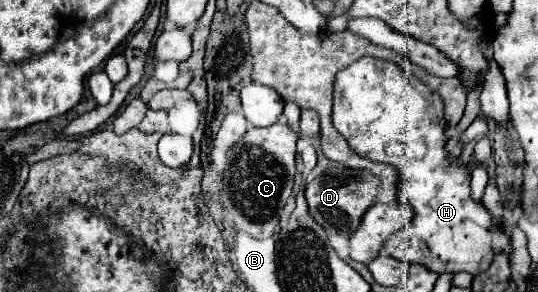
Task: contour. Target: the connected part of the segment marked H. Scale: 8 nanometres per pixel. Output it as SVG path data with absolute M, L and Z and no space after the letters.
M360 58L336 74L332 120L334 120L334 128L344 138L348 138L348 144L352 146L354 152L374 162L392 164L400 172L400 198L414 206L416 216L408 228L396 232L384 244L384 250L390 256L404 260L408 264L412 262L424 264L430 270L436 270L438 274L446 270L454 270L454 272L468 270L476 276L492 264L492 258L498 250L504 250L506 254L512 250L510 238L504 234L504 230L476 224L480 220L478 220L478 212L474 216L474 208L472 208L474 202L470 198L470 174L468 168L460 166L458 160L450 162L446 158L444 110L438 94L432 88L424 86L412 74L406 74L394 62L378 60L378 58Z

